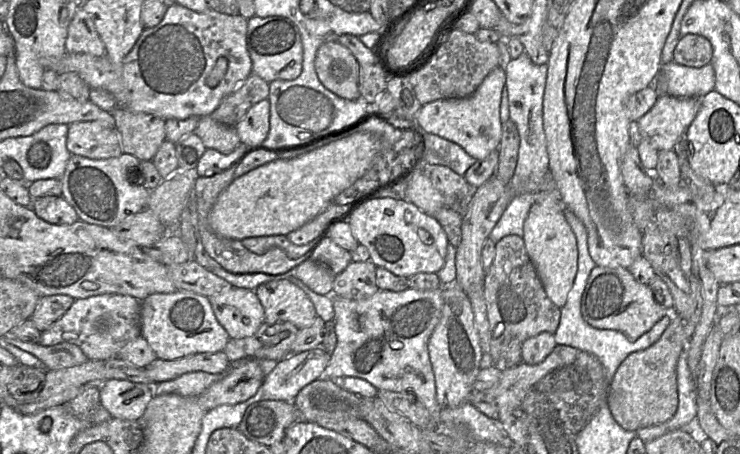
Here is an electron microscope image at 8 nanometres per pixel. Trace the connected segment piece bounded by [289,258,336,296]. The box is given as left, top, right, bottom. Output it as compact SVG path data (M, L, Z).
M306 259L289 271L290 276L299 279L303 284L319 295L333 296L333 272L321 263Z

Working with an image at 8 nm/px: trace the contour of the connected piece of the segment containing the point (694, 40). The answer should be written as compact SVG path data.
M686 34L679 38L673 51L675 63L687 67L703 67L711 62L713 48L710 41L698 34Z

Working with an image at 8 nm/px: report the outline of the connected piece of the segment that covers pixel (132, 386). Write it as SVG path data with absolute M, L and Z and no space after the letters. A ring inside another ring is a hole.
M108 380L99 389L100 406L112 418L139 421L152 399L151 387L125 380Z

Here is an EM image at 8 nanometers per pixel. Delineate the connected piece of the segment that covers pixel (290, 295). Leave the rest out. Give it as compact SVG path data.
M289 279L259 285L255 293L265 312L265 323L290 322L299 330L310 327L317 313L307 294Z

